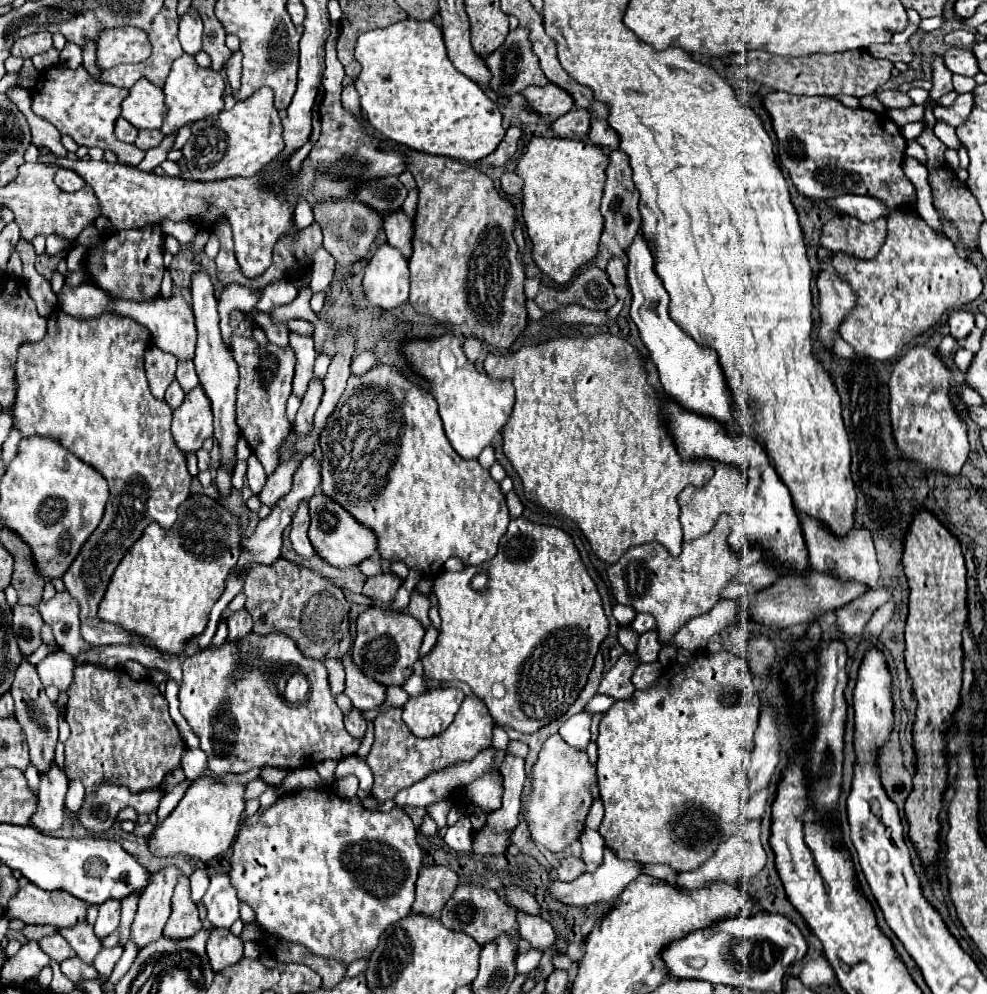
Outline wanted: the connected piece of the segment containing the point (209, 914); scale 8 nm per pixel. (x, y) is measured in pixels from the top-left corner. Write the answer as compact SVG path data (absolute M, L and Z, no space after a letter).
M216 873L210 879L210 887L202 899L206 907L206 919L212 927L230 929L230 925L238 919L238 897L236 889L232 889L226 873Z

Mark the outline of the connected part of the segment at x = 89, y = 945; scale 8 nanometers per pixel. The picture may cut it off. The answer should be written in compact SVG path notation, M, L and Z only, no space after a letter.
M80 921L74 927L60 927L58 933L72 945L76 957L80 957L86 963L92 963L98 951L102 949L100 939L94 935L92 925L88 921Z

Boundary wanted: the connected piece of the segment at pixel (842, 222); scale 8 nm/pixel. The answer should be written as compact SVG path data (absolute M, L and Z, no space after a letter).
M836 215L824 225L820 243L830 253L846 253L846 255L858 257L858 259L872 259L872 257L876 257L884 239L886 239L886 217L880 217L874 223L862 223L862 221L856 221L852 217Z

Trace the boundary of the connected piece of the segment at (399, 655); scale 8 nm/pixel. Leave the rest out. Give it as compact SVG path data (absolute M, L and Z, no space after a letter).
M366 609L356 623L356 639L352 645L352 659L356 667L376 683L404 685L412 675L412 665L418 659L418 649L424 639L424 629L418 619L408 613L386 613L382 609Z

